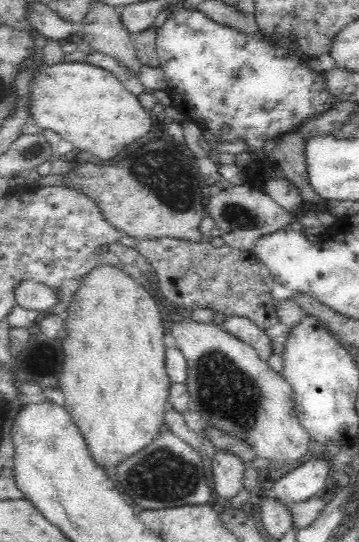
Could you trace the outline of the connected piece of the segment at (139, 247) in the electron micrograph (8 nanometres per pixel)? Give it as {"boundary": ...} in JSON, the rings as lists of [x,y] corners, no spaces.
{"boundary":[[[174,237],[137,240],[135,249],[144,257],[151,271],[154,272],[158,294],[165,302],[175,304],[184,310],[209,308],[213,314],[247,318],[264,331],[280,323],[276,301],[271,293],[272,275],[268,267],[259,261],[252,251],[238,250],[226,245],[214,247],[210,245],[210,242],[189,241]]]}

